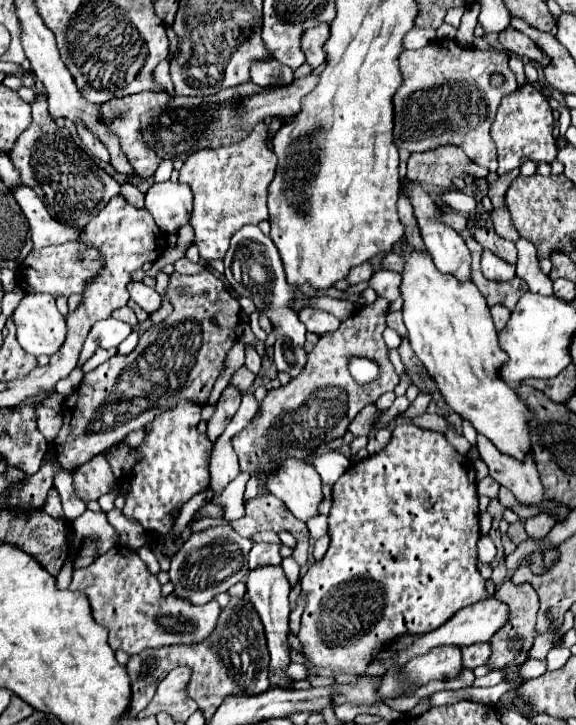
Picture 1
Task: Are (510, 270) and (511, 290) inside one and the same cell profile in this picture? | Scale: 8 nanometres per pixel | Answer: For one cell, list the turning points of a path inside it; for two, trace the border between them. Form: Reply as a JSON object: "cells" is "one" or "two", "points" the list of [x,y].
{"cells":"two","points":[[485,250],[483,252],[483,255],[481,256],[481,270],[489,280],[506,282],[511,281],[516,276]]}

